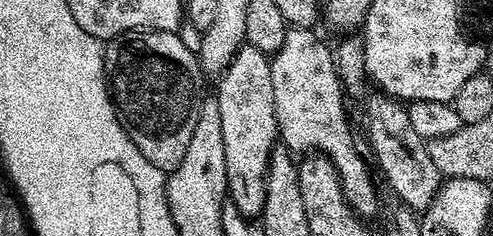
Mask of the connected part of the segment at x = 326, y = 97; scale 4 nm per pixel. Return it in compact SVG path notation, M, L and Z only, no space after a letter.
M289 28L282 47L271 54L270 83L274 83L274 119L279 140L293 151L315 151L334 163L340 176L342 191L350 207L362 219L377 216L376 185L368 170L370 161L360 154L352 125L348 122L348 109L344 106L346 94L336 74L333 50L312 29Z

